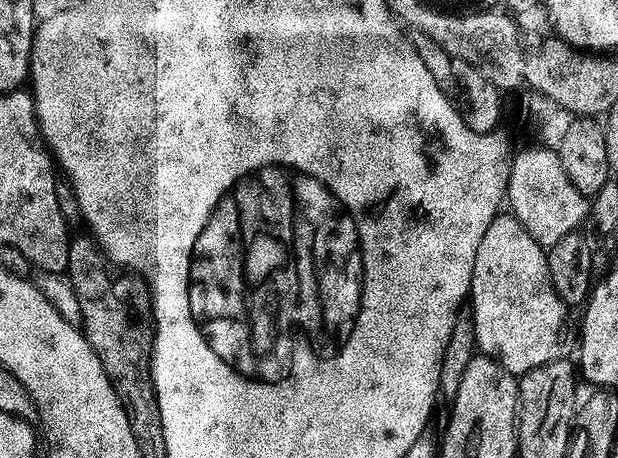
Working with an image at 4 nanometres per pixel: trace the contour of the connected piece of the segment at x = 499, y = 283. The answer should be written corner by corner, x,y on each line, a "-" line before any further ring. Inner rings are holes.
501,212
490,223
490,227
486,227
486,235
482,235
482,243
478,243
478,255
474,259
474,275
472,276
472,291
470,294
470,305
472,301
472,310
470,316
472,318
472,326
476,332
476,348
483,356
492,358
503,367
507,373
513,375
523,375
529,373
534,367
542,367
542,363
550,363
551,361
559,361
565,356
564,353
564,312
566,306
560,297
556,294
556,289
552,286
552,280
548,278
548,255
545,246
540,245
530,235
530,231
526,231
526,227
522,227
522,223
518,223
518,219
513,217
511,212

